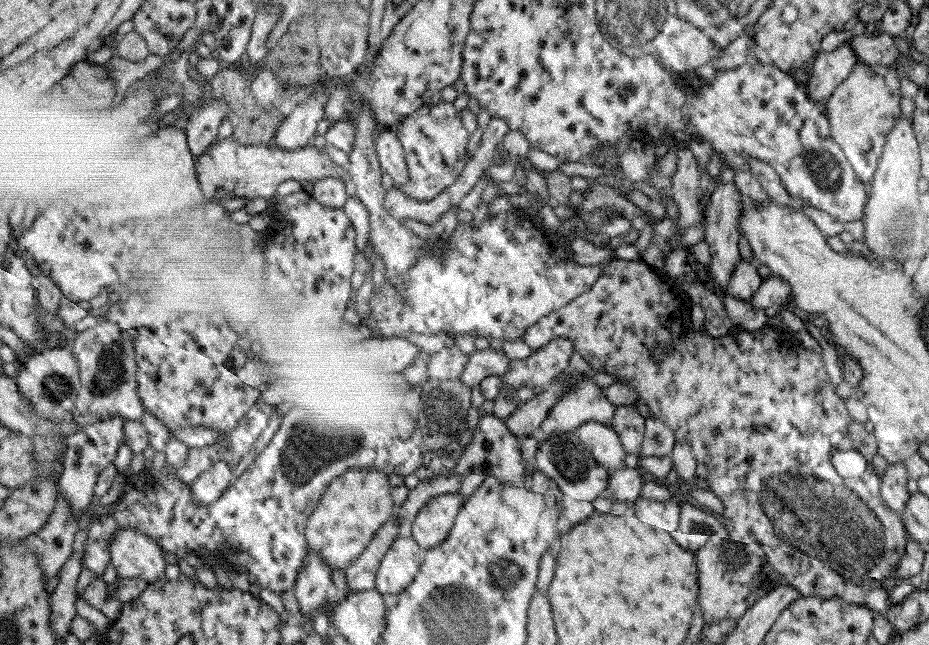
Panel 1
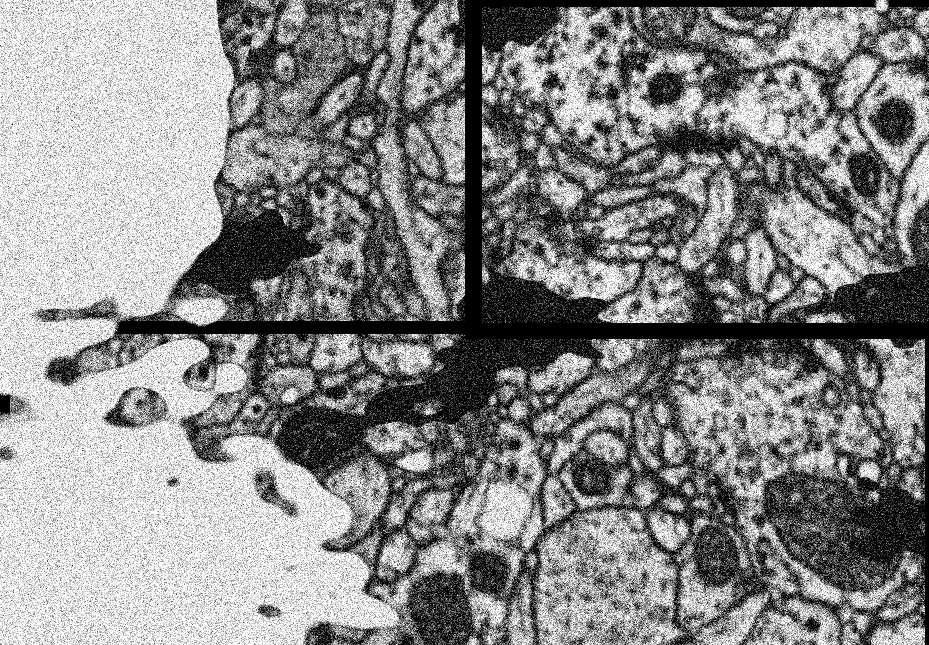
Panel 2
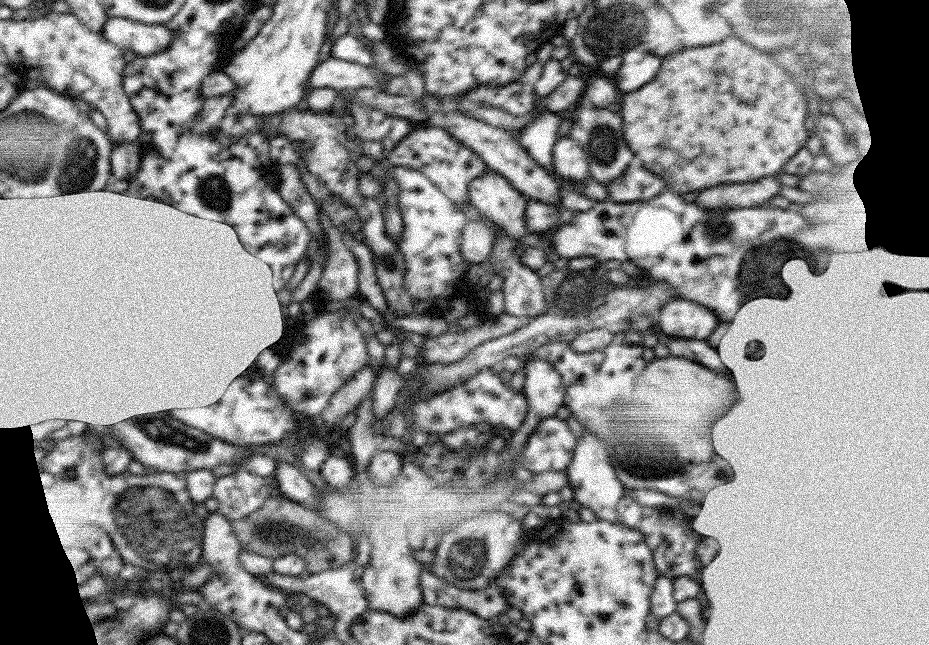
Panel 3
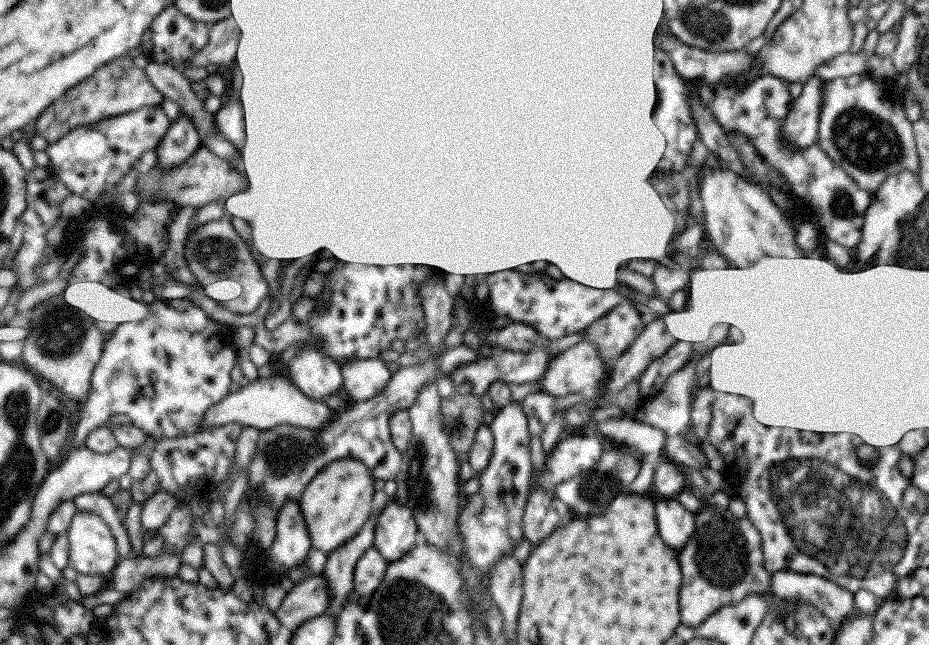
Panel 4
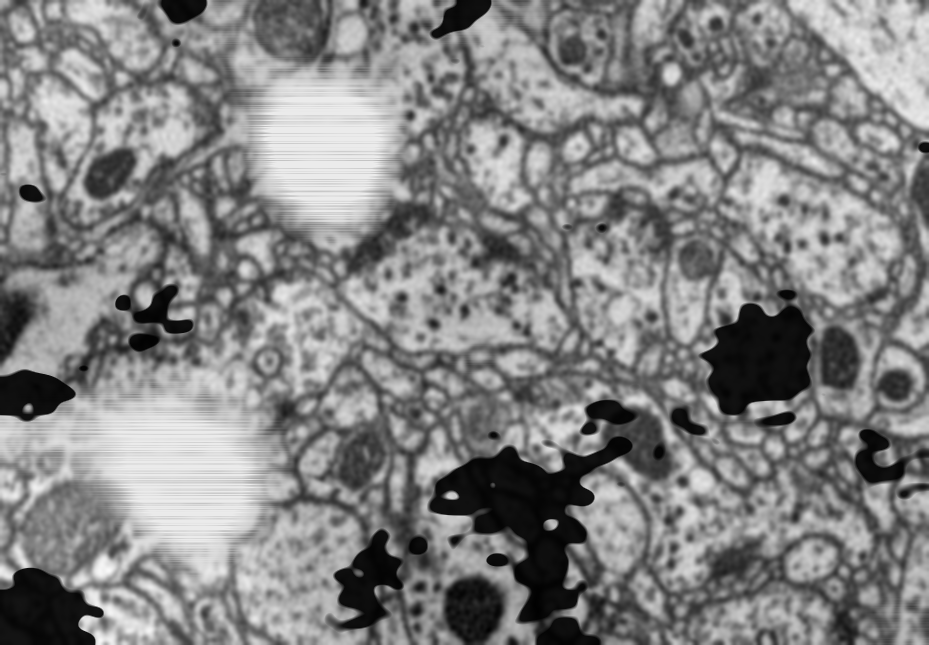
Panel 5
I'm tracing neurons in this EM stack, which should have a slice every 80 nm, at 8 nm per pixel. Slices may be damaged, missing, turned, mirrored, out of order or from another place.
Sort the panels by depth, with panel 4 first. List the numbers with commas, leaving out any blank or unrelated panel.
4, 3, 2, 1, 5

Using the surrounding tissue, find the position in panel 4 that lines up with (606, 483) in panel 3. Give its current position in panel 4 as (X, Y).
(263, 412)

